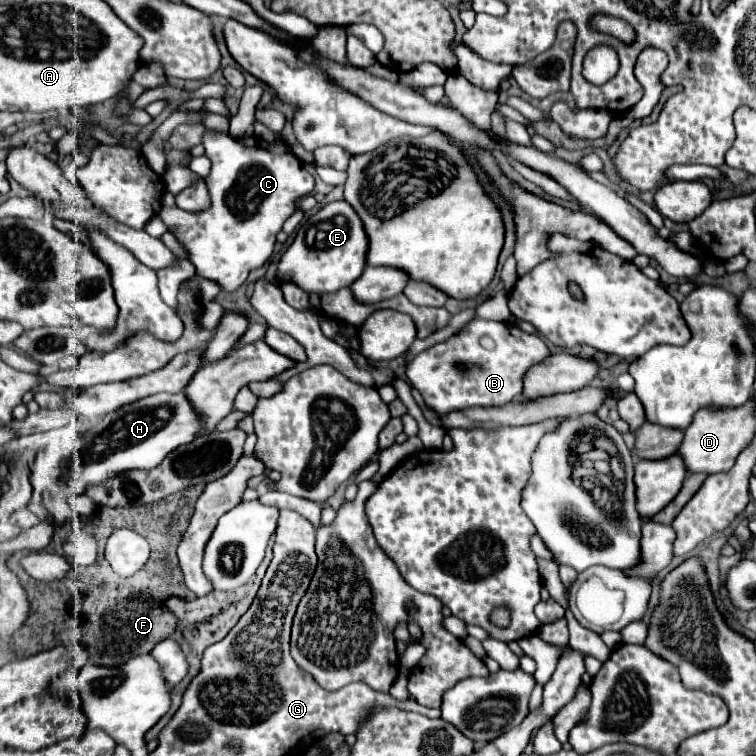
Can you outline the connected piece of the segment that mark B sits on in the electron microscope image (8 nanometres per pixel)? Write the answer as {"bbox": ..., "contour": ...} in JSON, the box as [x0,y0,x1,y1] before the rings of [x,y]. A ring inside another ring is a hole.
{"bbox":[406,319,550,415],"contour":[[[472,319],[450,339],[418,353],[406,365],[406,377],[438,415],[468,407],[498,407],[522,393],[526,371],[548,355],[550,349],[538,335],[528,335],[512,323]]]}

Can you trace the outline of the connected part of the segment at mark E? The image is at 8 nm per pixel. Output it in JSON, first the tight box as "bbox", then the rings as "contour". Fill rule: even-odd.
{"bbox":[278,201,368,293],"contour":[[[340,201],[340,209],[330,203],[328,211],[322,209],[308,217],[296,231],[294,243],[286,249],[278,265],[278,279],[292,281],[306,293],[334,293],[342,287],[350,287],[366,267],[368,239],[362,219],[350,207],[350,203]]]}

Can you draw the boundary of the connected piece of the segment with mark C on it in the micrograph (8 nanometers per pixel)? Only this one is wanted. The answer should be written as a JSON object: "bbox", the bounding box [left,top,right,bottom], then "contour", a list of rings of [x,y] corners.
{"bbox":[158,131,314,293],"contour":[[[206,131],[202,137],[202,145],[206,149],[206,157],[212,161],[212,171],[206,177],[210,207],[198,213],[182,211],[178,207],[162,207],[158,213],[162,223],[186,251],[188,261],[196,267],[196,275],[214,281],[222,291],[228,293],[236,291],[246,281],[252,269],[262,267],[270,259],[276,235],[282,229],[284,221],[296,211],[296,201],[314,189],[314,177],[304,169],[290,147],[286,147],[282,141],[266,143],[258,137],[252,137],[250,141],[252,145],[248,145],[248,139],[242,141],[230,135]]]}

